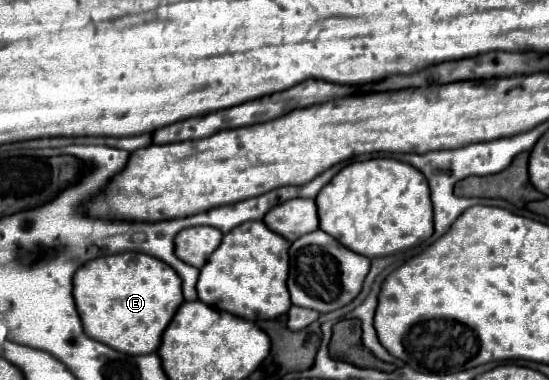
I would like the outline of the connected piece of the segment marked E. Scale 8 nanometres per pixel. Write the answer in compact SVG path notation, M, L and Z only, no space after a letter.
M140 252L86 262L74 274L74 300L88 336L100 338L110 348L132 356L156 352L164 330L184 304L180 276L166 262Z

